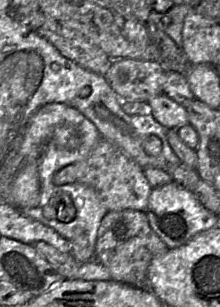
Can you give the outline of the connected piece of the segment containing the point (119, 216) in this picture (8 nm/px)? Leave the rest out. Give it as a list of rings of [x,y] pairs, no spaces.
[[[127,209],[108,212],[105,215],[98,230],[93,259],[108,269],[114,281],[152,291],[148,267],[154,258],[164,255],[168,250],[169,247],[150,226],[147,213]]]

